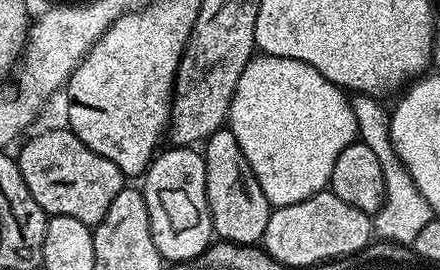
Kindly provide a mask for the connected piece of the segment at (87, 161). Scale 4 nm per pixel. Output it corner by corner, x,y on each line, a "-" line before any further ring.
67,127
52,128
49,132
40,132
33,140
25,139
19,145
20,156
18,163
20,173
38,206
48,216
65,216
66,218
78,218
78,222
89,226
95,226
106,218
106,210
110,210
110,202
118,198
120,191
126,187
126,177
110,158
102,158
102,154
94,154
90,146
86,146

